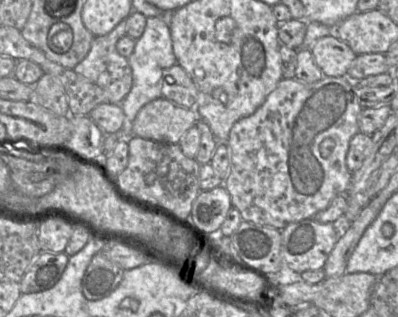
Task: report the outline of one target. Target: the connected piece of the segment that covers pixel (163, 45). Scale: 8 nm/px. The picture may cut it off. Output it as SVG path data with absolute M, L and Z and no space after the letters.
M148 17L145 30L141 37L136 39L134 51L127 59L132 70L133 82L130 92L120 103L125 114L123 129L121 131L122 138L134 136L132 124L137 113L147 103L162 97L161 79L163 71L177 64L172 47L168 18Z

